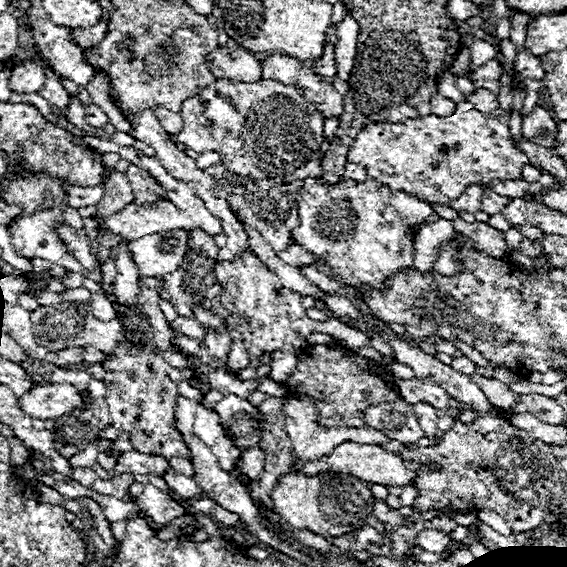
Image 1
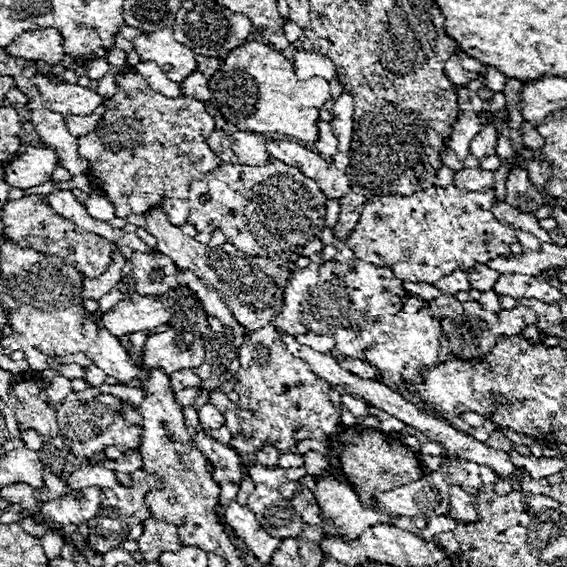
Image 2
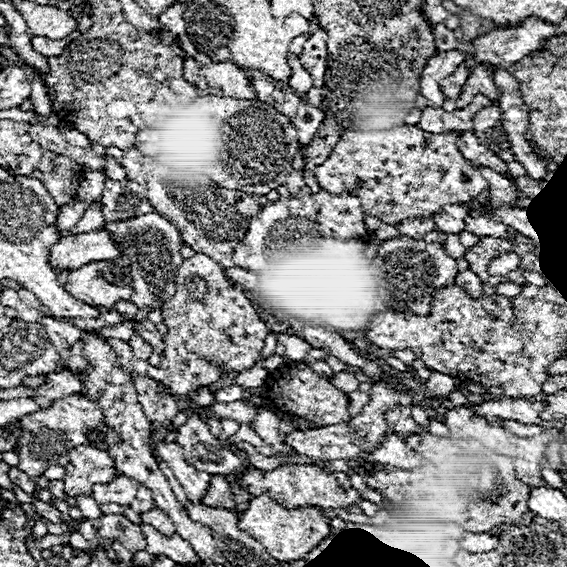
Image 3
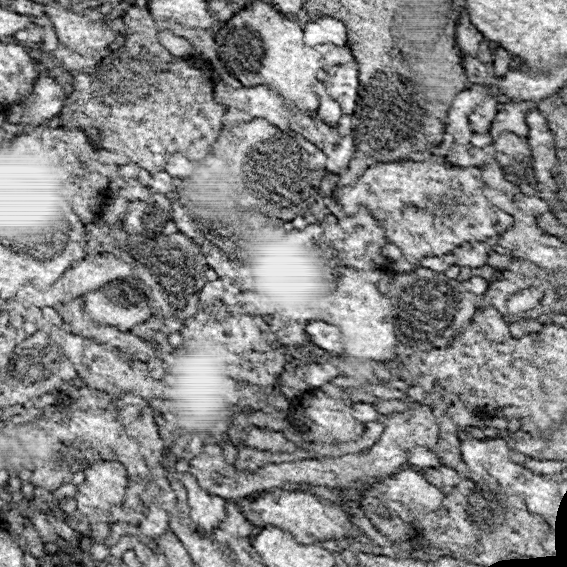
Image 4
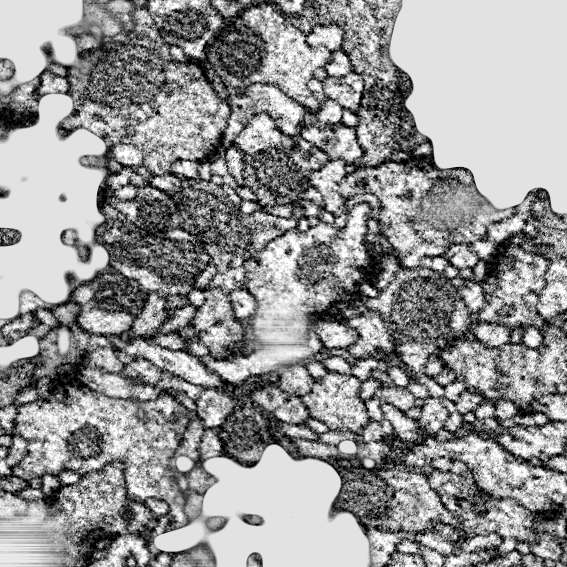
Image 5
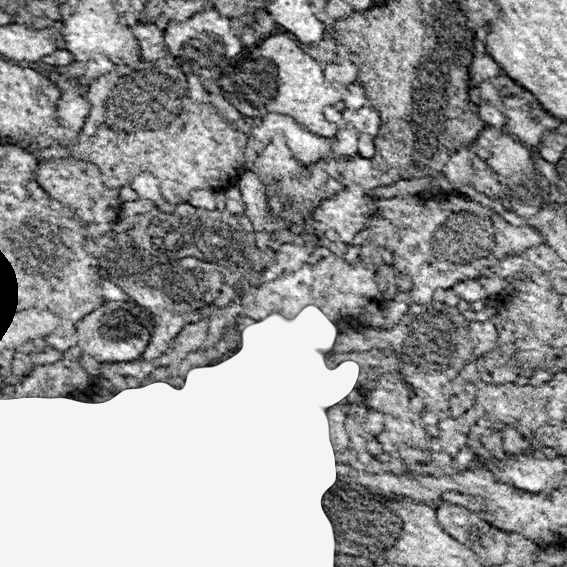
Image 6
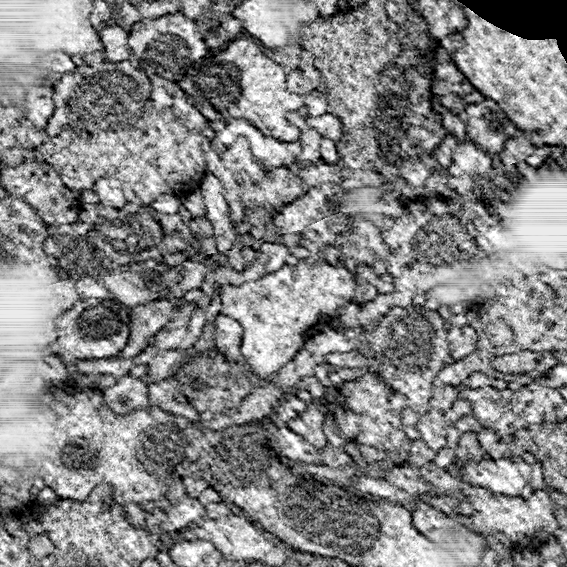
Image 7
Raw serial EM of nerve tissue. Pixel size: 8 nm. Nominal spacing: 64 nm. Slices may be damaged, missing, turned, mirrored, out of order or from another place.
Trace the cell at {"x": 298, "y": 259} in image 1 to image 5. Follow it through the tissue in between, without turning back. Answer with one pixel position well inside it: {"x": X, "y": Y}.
{"x": 244, "y": 305}

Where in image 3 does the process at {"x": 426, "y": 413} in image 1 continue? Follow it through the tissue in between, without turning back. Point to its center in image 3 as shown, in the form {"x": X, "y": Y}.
{"x": 394, "y": 454}

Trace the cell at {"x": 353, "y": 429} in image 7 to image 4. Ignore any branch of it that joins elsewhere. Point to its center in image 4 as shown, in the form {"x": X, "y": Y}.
{"x": 379, "y": 389}

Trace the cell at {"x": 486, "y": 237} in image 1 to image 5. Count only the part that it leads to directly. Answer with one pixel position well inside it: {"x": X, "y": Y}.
{"x": 423, "y": 309}

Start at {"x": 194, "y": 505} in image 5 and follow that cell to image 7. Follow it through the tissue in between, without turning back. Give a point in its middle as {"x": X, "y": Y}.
{"x": 203, "y": 559}

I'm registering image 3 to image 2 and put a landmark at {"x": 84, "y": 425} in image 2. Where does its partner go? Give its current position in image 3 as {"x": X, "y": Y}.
{"x": 17, "y": 353}

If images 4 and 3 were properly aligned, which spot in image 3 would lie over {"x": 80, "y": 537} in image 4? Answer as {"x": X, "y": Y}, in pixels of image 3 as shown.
{"x": 68, "y": 519}

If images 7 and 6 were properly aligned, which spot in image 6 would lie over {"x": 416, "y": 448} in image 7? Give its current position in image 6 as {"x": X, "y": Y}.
{"x": 438, "y": 445}

